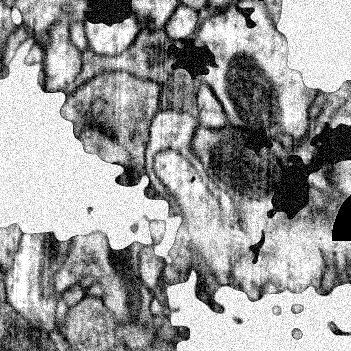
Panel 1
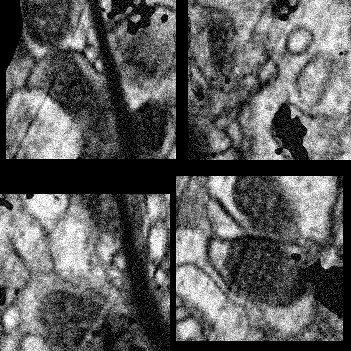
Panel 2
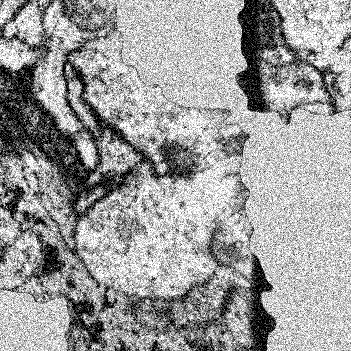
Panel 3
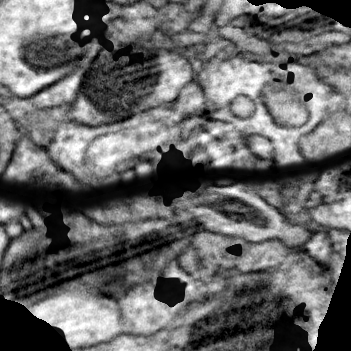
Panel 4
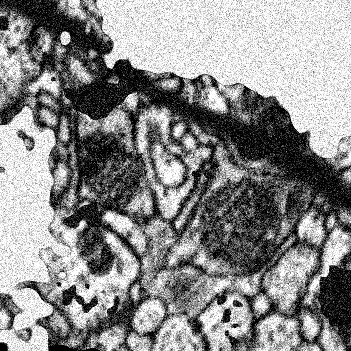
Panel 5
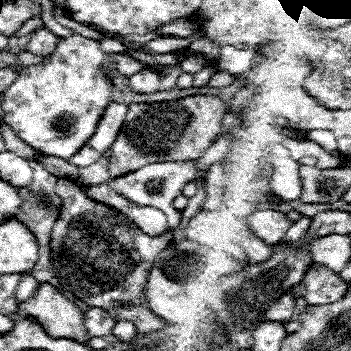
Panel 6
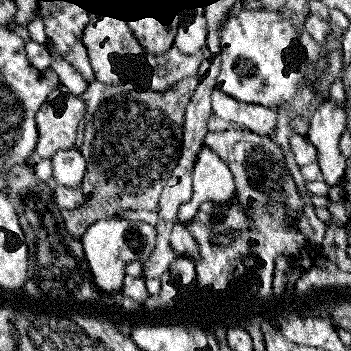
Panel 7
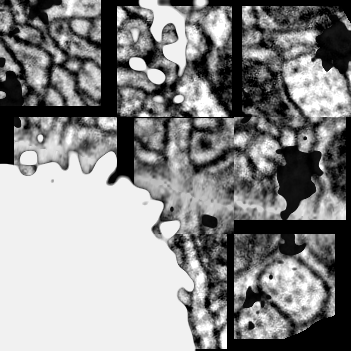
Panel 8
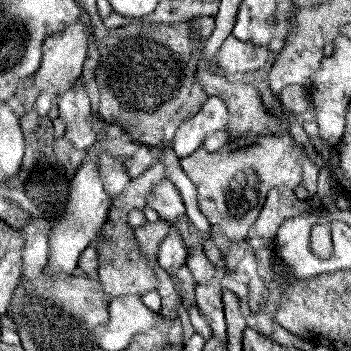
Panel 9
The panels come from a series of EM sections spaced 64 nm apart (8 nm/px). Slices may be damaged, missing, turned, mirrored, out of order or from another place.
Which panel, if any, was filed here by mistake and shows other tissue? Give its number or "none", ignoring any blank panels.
3

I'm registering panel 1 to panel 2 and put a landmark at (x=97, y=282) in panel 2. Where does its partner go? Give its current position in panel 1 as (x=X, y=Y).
(x=45, y=316)

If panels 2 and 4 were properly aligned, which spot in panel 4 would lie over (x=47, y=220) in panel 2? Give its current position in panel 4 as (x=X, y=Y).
(x=121, y=327)

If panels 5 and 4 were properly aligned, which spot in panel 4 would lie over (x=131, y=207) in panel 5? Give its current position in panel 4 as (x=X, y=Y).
(x=80, y=100)

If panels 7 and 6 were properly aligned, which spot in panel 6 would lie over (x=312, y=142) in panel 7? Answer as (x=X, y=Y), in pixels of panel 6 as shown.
(x=135, y=78)

